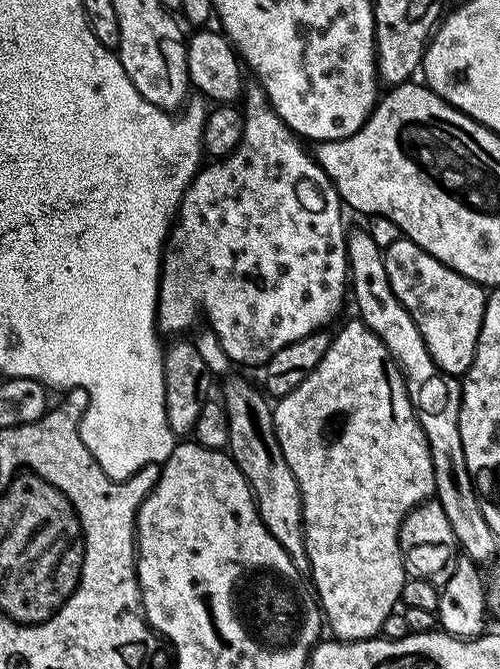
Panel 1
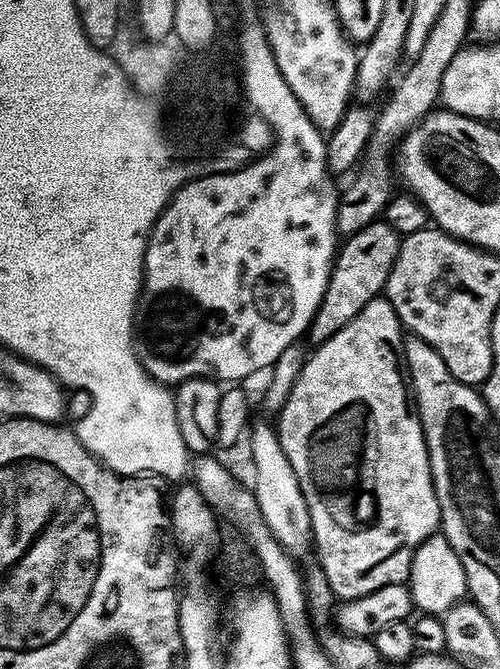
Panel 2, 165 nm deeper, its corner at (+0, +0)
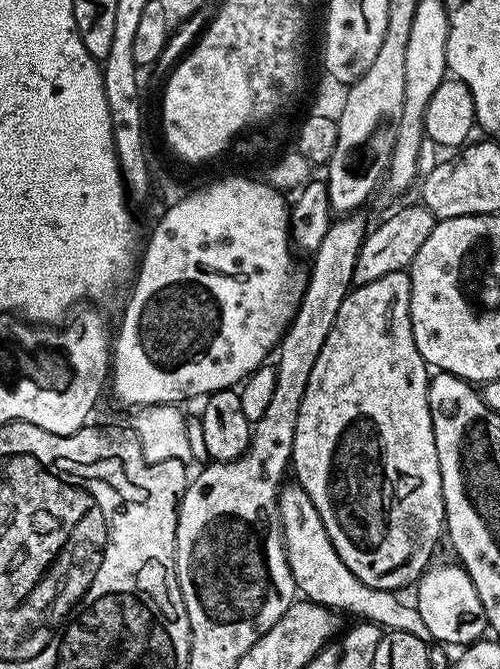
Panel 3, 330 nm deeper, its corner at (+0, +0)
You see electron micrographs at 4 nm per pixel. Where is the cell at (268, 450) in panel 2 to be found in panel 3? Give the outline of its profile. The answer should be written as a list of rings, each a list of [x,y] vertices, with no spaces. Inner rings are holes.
[[[285,485],[277,496],[277,504],[291,574],[294,576],[297,591],[305,599],[325,605],[335,612],[354,614],[356,618],[379,624],[389,631],[414,634],[424,643],[432,640],[430,630],[415,605],[402,602],[396,592],[366,586],[342,562],[318,517],[318,510],[314,509],[309,495],[299,485]]]

